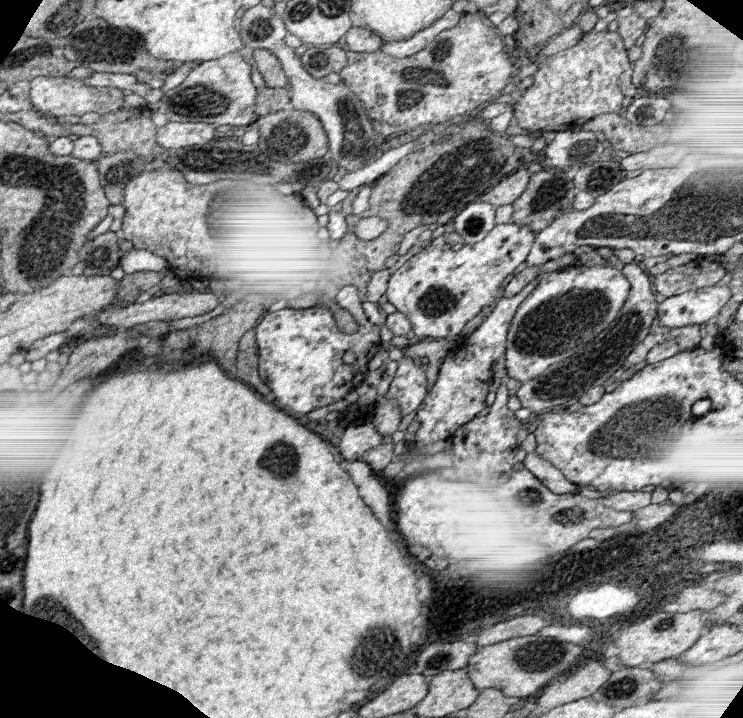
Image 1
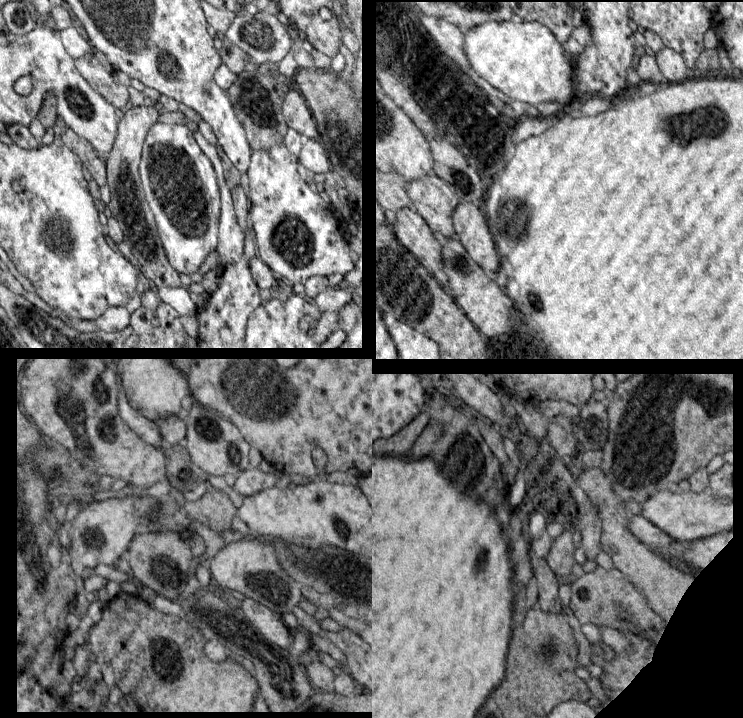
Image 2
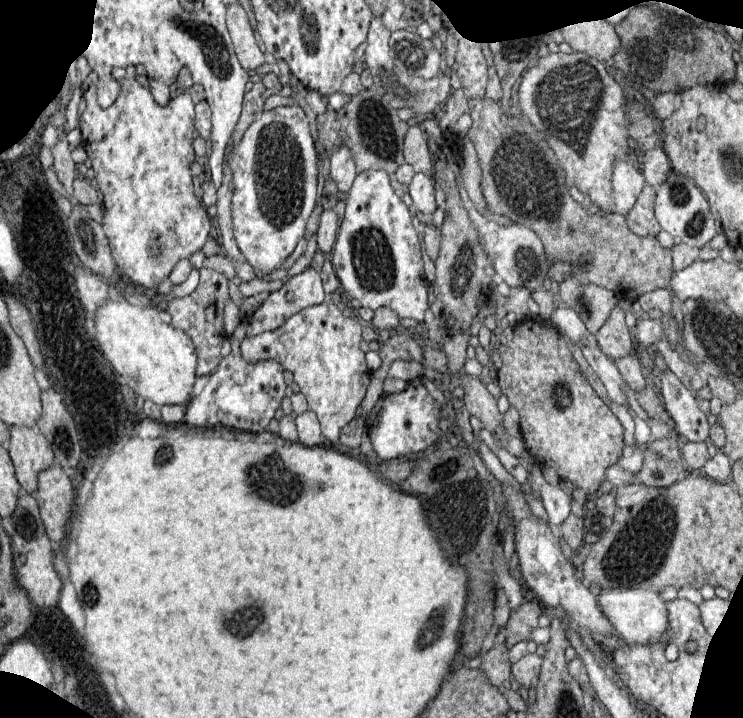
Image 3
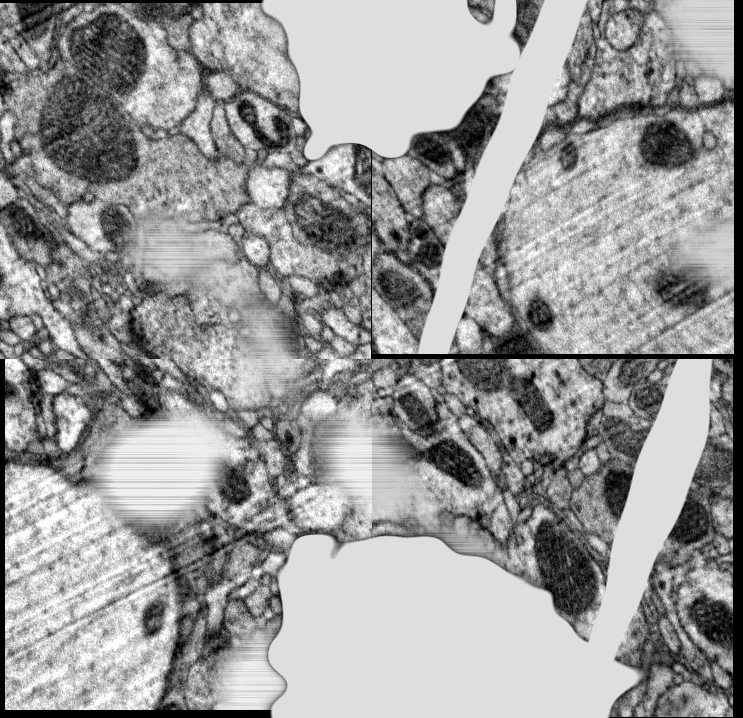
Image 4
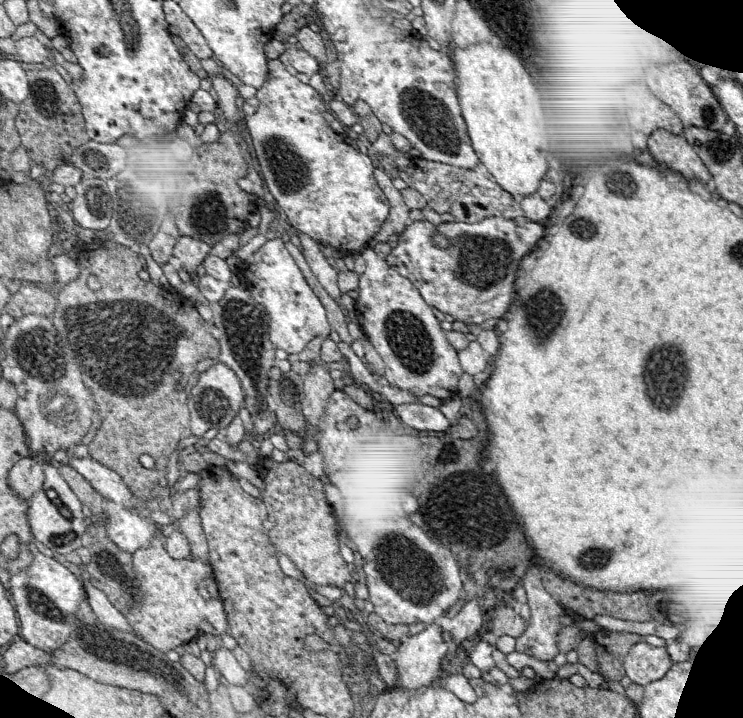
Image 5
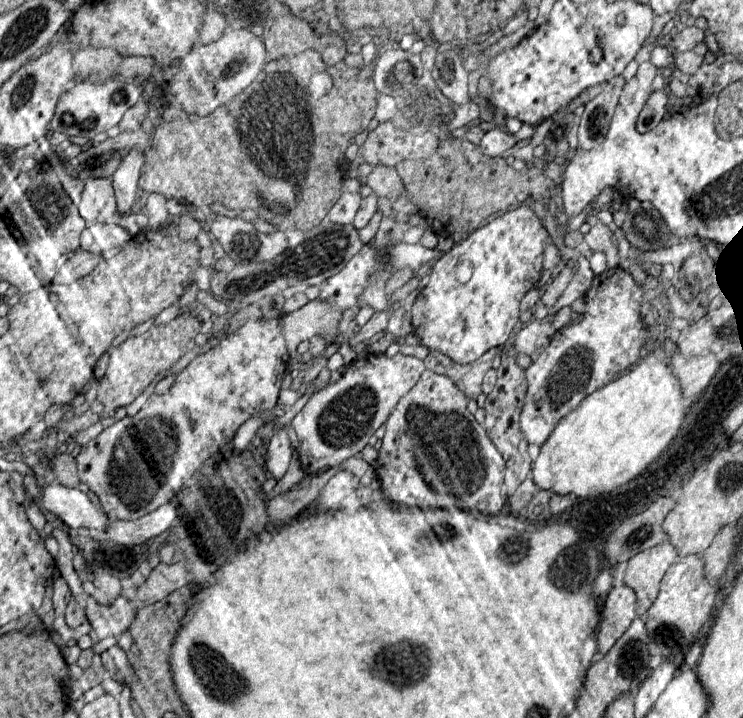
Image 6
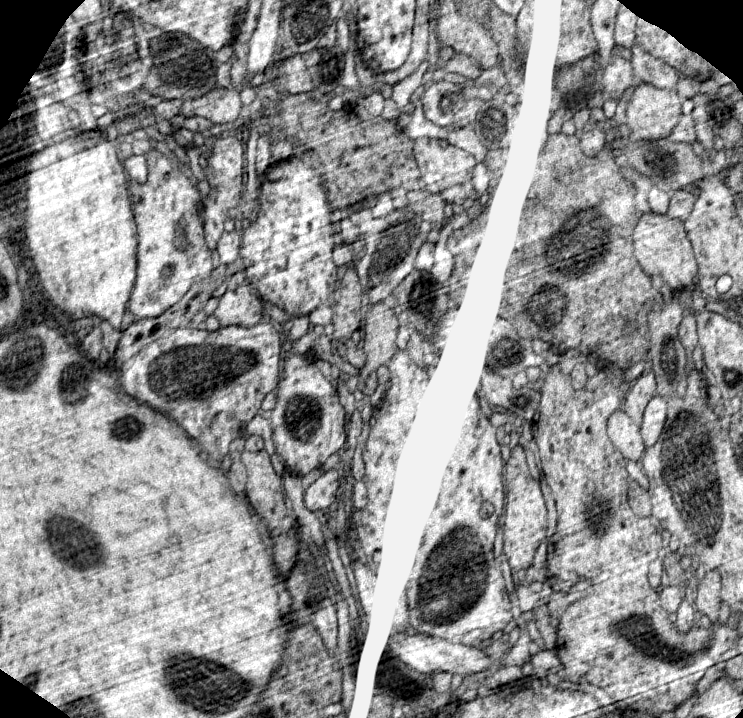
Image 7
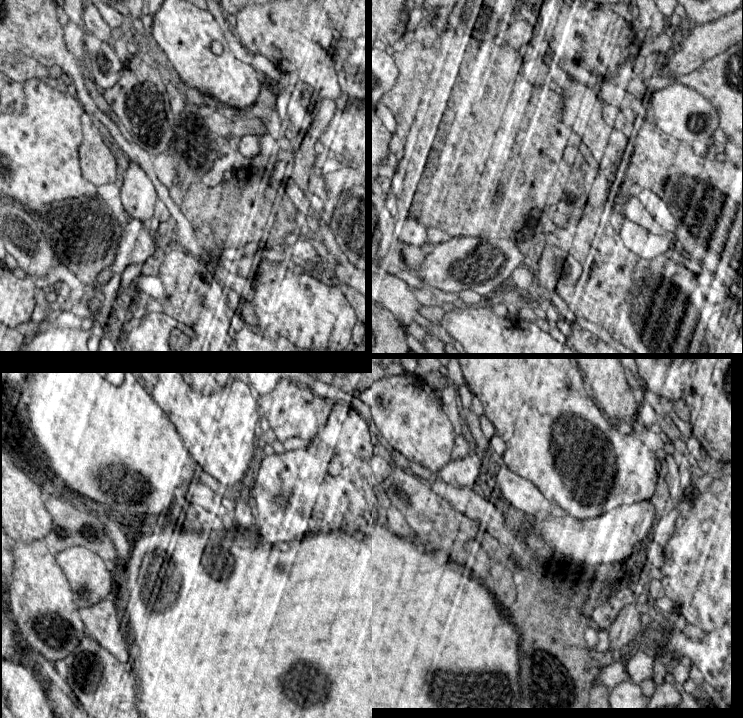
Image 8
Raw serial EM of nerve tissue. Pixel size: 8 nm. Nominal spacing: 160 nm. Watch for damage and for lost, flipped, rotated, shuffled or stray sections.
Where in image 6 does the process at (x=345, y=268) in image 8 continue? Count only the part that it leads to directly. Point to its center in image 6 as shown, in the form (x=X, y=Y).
(x=317, y=319)

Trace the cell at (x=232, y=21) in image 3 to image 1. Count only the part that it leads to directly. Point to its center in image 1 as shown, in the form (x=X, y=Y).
(x=702, y=272)

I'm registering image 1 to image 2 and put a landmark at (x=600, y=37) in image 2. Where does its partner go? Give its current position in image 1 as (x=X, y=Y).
(x=427, y=464)

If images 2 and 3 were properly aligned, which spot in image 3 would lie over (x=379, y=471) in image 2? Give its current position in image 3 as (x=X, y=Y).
(x=388, y=487)

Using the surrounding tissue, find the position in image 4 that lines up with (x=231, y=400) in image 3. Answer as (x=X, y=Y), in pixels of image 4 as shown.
(x=627, y=84)

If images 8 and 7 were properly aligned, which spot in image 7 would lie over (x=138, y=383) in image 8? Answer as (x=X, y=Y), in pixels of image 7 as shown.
(x=127, y=187)

